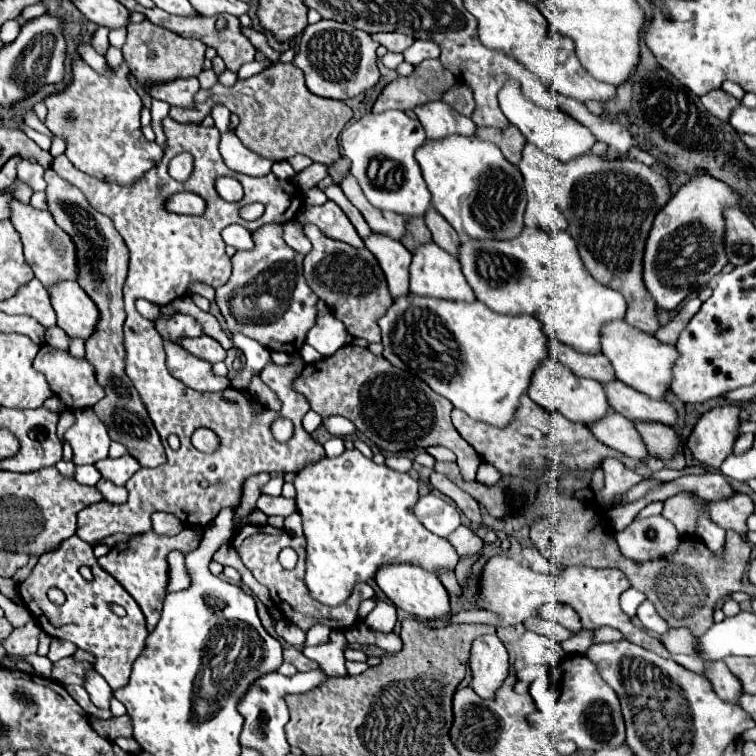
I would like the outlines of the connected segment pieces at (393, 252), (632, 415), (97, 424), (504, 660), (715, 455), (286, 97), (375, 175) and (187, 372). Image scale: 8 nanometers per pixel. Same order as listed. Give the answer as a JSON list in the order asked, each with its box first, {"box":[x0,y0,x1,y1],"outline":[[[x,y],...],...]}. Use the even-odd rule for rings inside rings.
[{"box":[362,232,412,298],"outline":[[[372,232],[368,238],[362,238],[362,242],[380,262],[392,298],[404,296],[408,292],[408,266],[412,254],[398,240],[392,240],[390,236],[378,236],[376,232]]]},{"box":[602,380,676,426],"outline":[[[612,380],[602,384],[608,404],[618,414],[626,416],[628,420],[648,420],[648,422],[662,422],[666,426],[676,424],[676,410],[666,400],[652,400],[642,392],[634,392],[628,384],[620,380]]]},{"box":[64,408,110,464],"outline":[[[86,408],[74,412],[76,422],[64,432],[64,442],[72,446],[74,464],[96,464],[108,458],[110,438],[98,416]]]},{"box":[470,636,508,700],"outline":[[[480,636],[472,642],[470,650],[470,670],[472,670],[472,690],[480,698],[494,700],[498,688],[508,676],[508,652],[498,636]]]},{"box":[688,406,740,470],"outline":[[[718,406],[698,418],[688,438],[688,450],[700,464],[718,470],[732,452],[740,426],[738,412],[738,406]]]},{"box":[170,64,352,166],"outline":[[[272,64],[262,74],[238,80],[231,88],[217,83],[210,90],[200,89],[192,108],[172,106],[170,118],[179,123],[200,124],[216,102],[222,102],[230,108],[230,112],[240,114],[235,134],[244,146],[274,162],[288,160],[294,154],[304,154],[314,162],[322,162],[326,166],[332,164],[340,156],[338,134],[352,120],[352,110],[344,102],[320,98],[306,90],[304,72],[300,72],[294,64]],[[258,102],[260,106],[254,106]]]},{"box":[340,110,430,216],"outline":[[[386,110],[382,114],[370,112],[344,128],[340,136],[342,150],[352,162],[350,172],[356,176],[366,198],[376,208],[392,210],[402,216],[424,216],[430,208],[430,192],[414,158],[416,148],[420,148],[424,140],[422,124],[400,110]]]},{"box":[164,340,230,392],"outline":[[[164,340],[164,352],[168,372],[188,388],[198,392],[222,392],[230,386],[228,378],[218,378],[212,374],[212,364],[198,360],[178,344]]]}]

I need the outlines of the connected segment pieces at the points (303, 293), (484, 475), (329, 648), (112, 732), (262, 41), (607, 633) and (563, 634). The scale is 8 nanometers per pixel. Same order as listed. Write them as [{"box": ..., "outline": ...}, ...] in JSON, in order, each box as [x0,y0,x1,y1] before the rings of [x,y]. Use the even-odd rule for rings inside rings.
[{"box":[216,224,318,354],"outline":[[[266,224],[254,232],[254,248],[248,252],[236,252],[232,256],[232,276],[230,280],[216,288],[216,304],[226,318],[230,332],[240,332],[256,342],[260,342],[264,348],[272,352],[286,352],[286,354],[298,354],[306,332],[316,322],[316,302],[318,296],[308,288],[304,274],[302,274],[302,254],[292,250],[284,238],[282,238],[282,226],[280,224]]]},{"box":[476,462,500,485],"outline":[[[481,462],[477,471],[476,480],[482,484],[494,485],[500,481],[500,472],[496,468],[492,468],[489,463]]]},{"box":[304,632,348,676],"outline":[[[332,632],[328,644],[320,646],[304,646],[304,656],[314,660],[318,668],[326,676],[348,676],[344,668],[344,648],[346,648],[346,638],[342,632]]]},{"box":[92,714,132,740],"outline":[[[126,714],[112,720],[92,720],[92,728],[106,740],[114,740],[118,736],[124,738],[132,736],[132,724],[126,722]]]},{"box":[242,28,278,62],"outline":[[[242,28],[242,34],[244,34],[253,46],[257,50],[260,50],[266,58],[270,58],[272,62],[276,62],[276,60],[278,60],[278,52],[274,52],[274,50],[268,46],[264,32],[252,30],[252,28]]]},{"box":[596,628,624,642],"outline":[[[612,628],[596,630],[596,642],[616,642],[616,640],[624,640],[624,636],[618,630]]]},{"box":[524,618,572,642],"outline":[[[528,618],[524,622],[524,626],[526,626],[526,630],[532,630],[532,632],[542,634],[542,636],[546,636],[550,640],[556,640],[556,642],[564,642],[572,636],[572,632],[566,630],[564,626],[560,626],[556,622],[550,622],[550,620],[544,620],[544,618]]]}]

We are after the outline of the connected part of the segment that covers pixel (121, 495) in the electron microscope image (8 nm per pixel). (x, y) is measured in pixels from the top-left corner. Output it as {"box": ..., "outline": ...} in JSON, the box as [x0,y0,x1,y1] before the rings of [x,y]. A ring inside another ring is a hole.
{"box":[96,478,128,504],"outline":[[[104,478],[96,484],[96,488],[104,494],[104,500],[114,502],[114,504],[122,504],[128,498],[128,490],[124,486],[116,486],[116,484],[112,484],[112,482],[104,480]]]}

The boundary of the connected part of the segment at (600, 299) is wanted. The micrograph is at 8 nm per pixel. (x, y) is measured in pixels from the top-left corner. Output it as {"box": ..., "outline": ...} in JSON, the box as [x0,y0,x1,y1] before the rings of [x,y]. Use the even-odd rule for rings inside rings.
{"box":[458,228,626,352],"outline":[[[524,228],[520,236],[512,240],[468,240],[460,244],[458,260],[466,282],[472,286],[476,300],[500,314],[530,314],[540,320],[544,332],[578,352],[600,352],[600,326],[608,320],[622,320],[626,314],[626,300],[620,292],[596,282],[584,268],[576,242],[568,232],[544,232],[538,228]]]}

